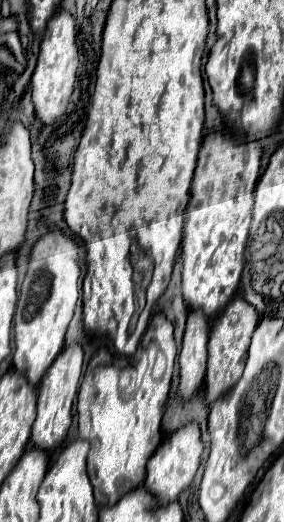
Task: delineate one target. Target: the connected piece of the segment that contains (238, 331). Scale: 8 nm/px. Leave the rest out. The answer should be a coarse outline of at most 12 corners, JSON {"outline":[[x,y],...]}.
{"outline":[[235,295],[211,327],[205,399],[241,377],[259,315]]}

